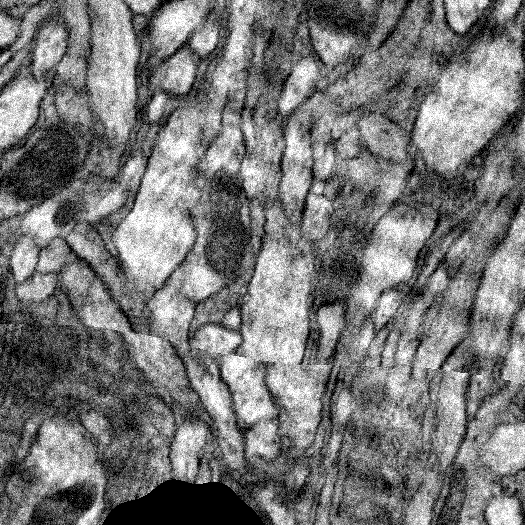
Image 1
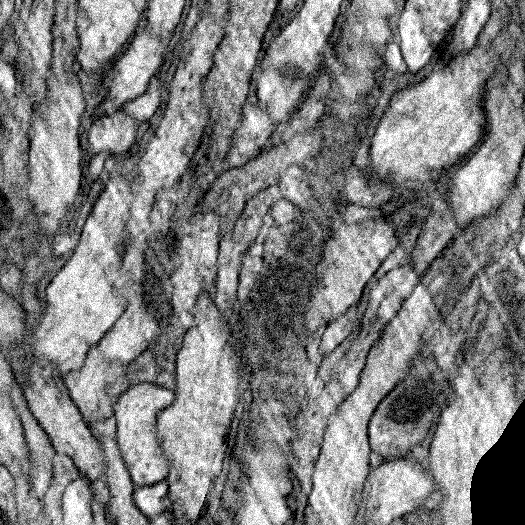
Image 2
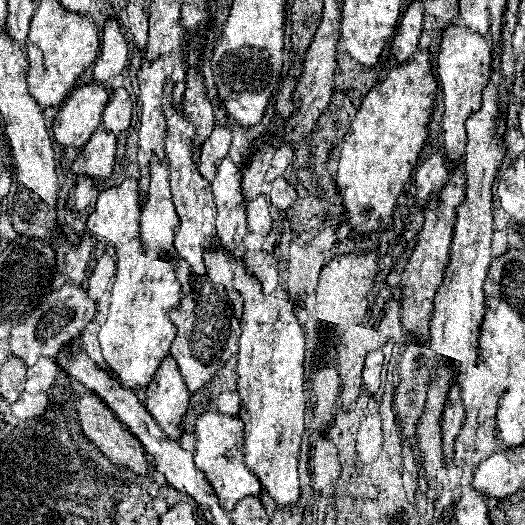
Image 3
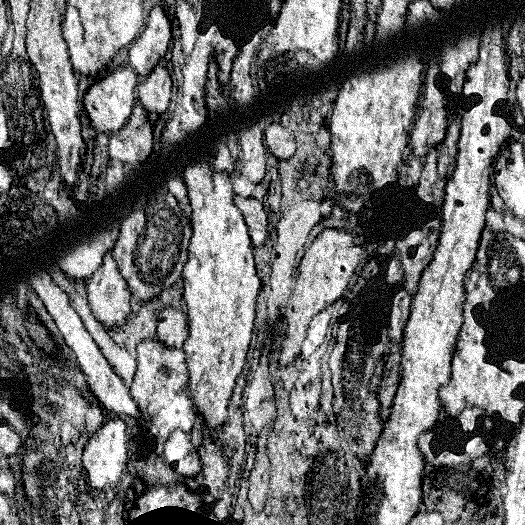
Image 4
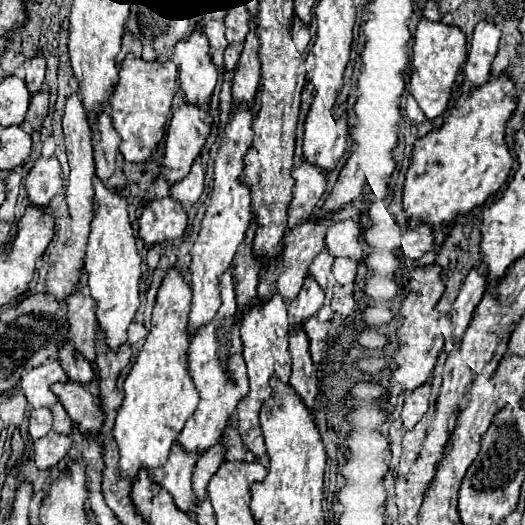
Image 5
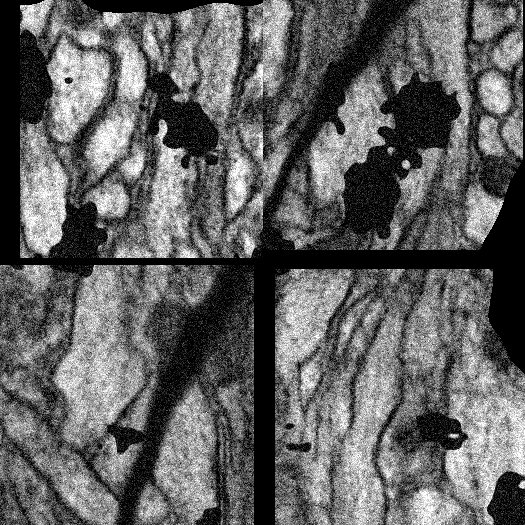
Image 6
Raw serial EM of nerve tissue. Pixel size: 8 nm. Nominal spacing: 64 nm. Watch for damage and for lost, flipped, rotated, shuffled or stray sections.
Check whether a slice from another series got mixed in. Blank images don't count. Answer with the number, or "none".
none

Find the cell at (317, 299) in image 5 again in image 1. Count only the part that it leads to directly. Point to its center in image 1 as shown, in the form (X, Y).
(321, 132)

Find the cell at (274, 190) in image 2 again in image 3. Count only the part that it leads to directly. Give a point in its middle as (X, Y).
(284, 155)

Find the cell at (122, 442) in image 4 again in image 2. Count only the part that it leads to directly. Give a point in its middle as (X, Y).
(77, 523)

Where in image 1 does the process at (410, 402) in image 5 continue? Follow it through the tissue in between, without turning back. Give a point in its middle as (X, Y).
(388, 302)

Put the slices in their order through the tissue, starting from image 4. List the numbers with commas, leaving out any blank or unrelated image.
4, 3, 1, 6, 2, 5

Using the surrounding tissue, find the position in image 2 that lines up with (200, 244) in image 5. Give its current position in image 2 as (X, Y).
(143, 164)

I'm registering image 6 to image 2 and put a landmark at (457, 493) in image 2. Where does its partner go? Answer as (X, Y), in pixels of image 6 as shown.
(482, 511)

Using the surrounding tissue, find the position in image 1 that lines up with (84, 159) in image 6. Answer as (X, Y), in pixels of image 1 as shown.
(158, 33)

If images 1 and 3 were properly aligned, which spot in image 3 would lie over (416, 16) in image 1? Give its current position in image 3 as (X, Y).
(320, 57)

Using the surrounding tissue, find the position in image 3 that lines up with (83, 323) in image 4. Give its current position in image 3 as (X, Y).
(146, 412)

